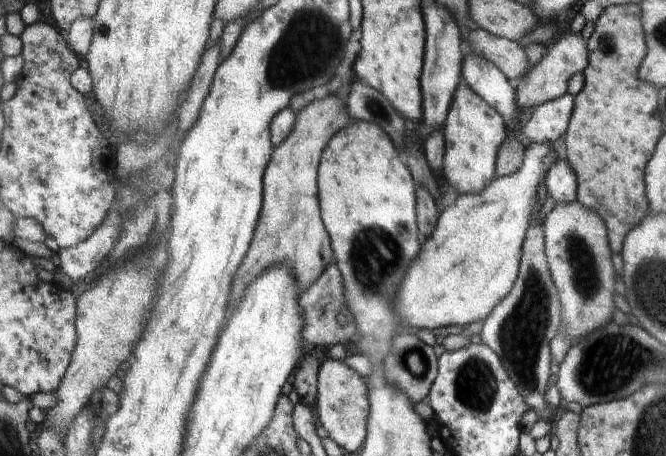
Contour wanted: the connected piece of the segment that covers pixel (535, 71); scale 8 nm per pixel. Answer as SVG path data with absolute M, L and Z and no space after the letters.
M581 33L556 37L547 43L547 51L542 60L536 66L529 67L528 72L518 78L516 102L526 110L564 96L567 93L568 80L574 74L582 73L586 66L588 66L587 40L584 40Z

